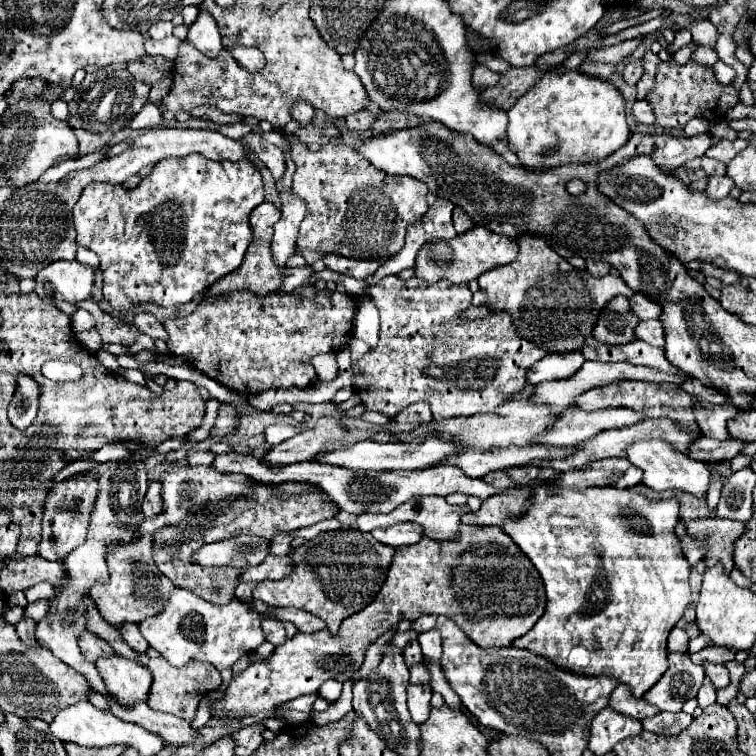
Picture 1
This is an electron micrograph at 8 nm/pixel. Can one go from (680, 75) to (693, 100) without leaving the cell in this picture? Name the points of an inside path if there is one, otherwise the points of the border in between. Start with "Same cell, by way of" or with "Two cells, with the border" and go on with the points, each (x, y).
Same cell, by way of (688, 89)

